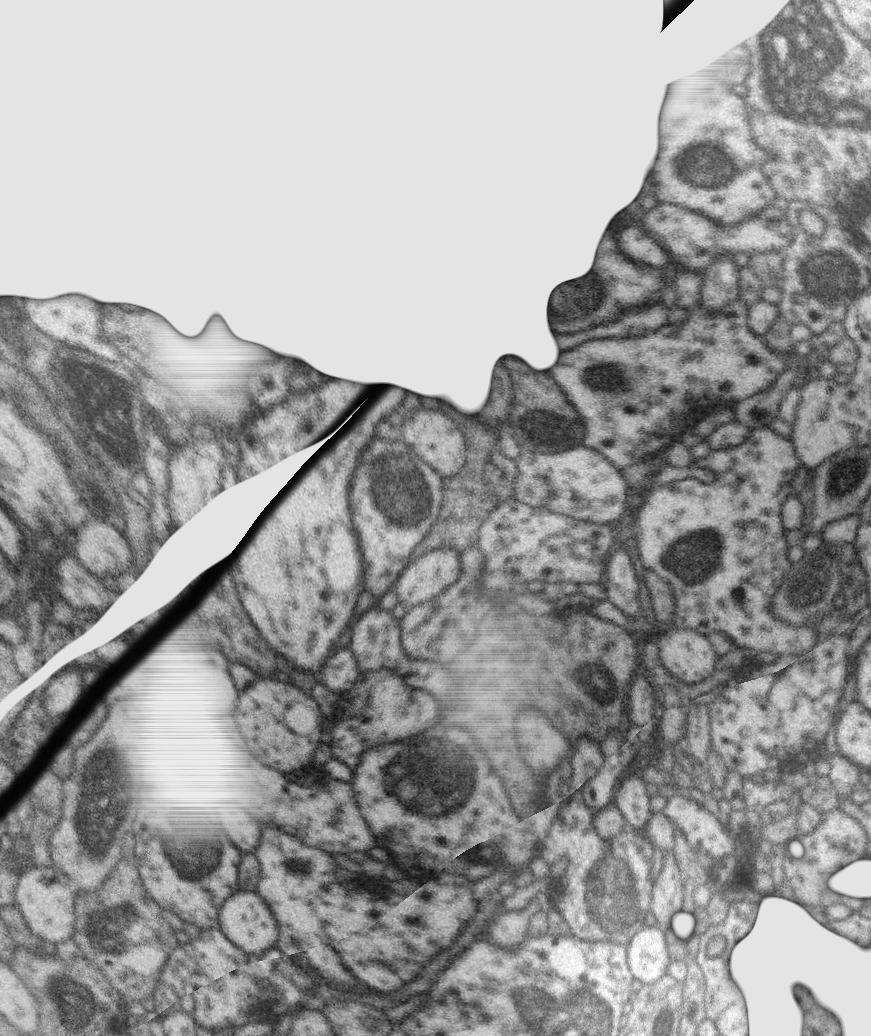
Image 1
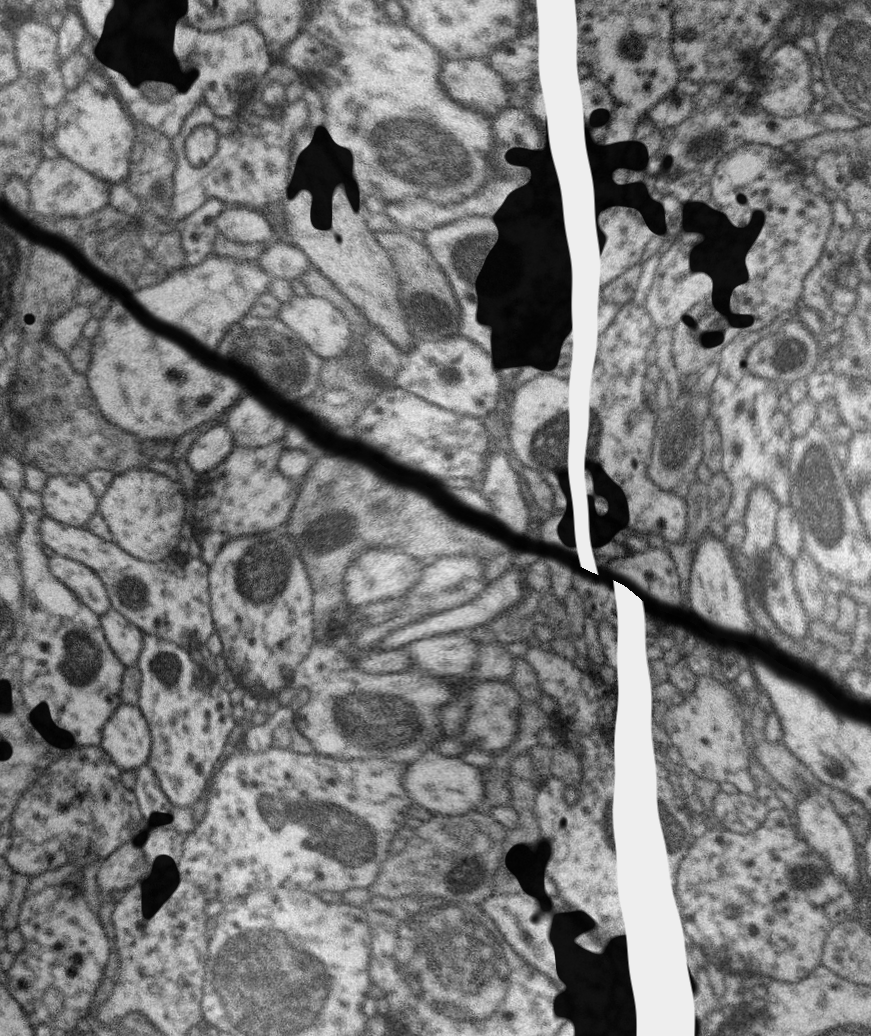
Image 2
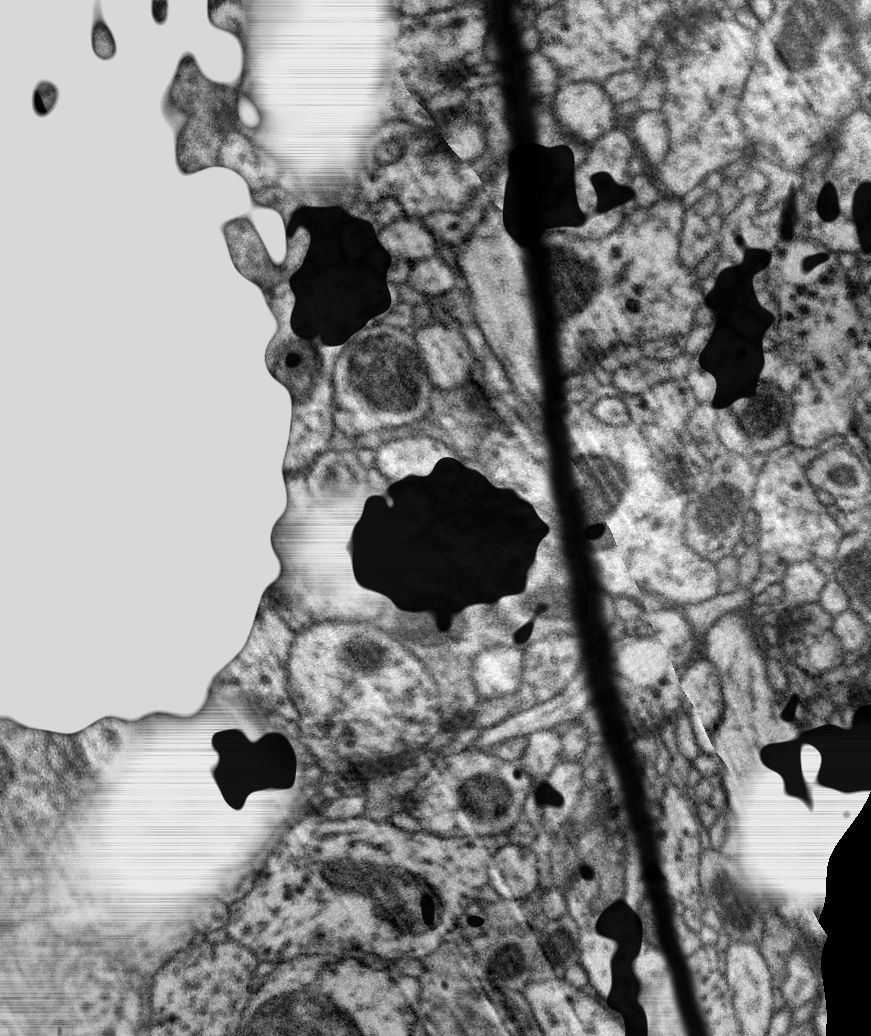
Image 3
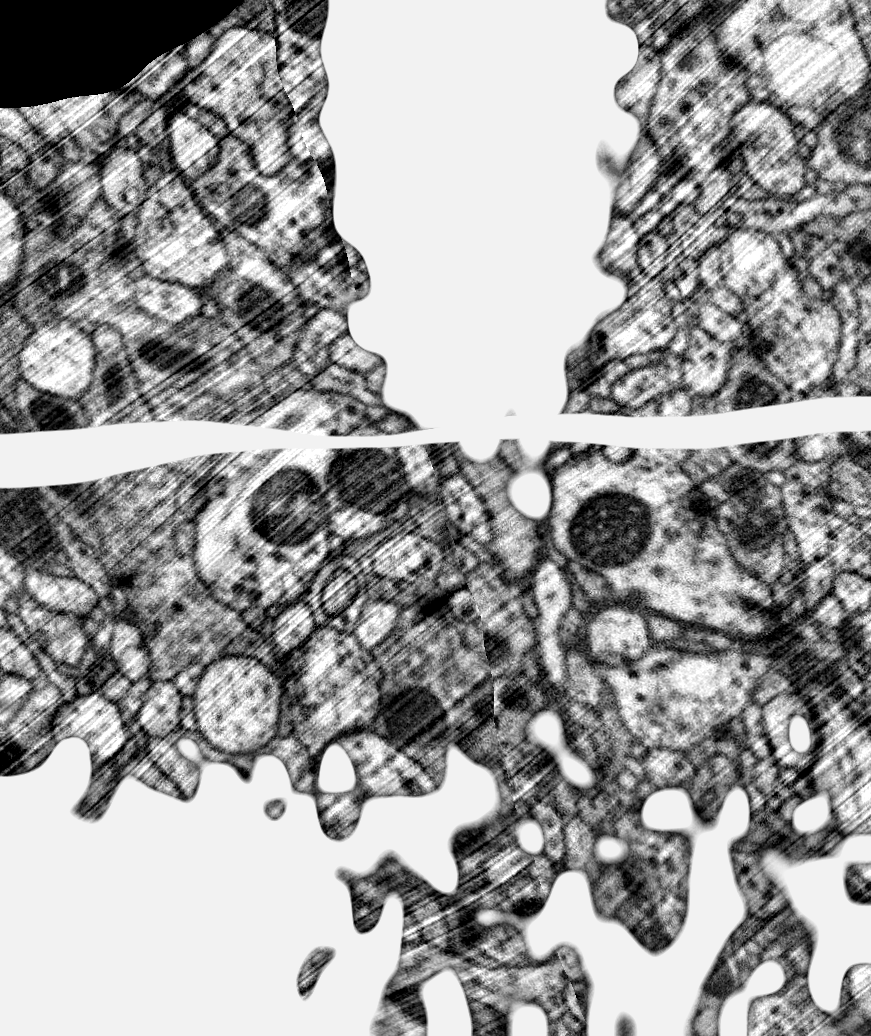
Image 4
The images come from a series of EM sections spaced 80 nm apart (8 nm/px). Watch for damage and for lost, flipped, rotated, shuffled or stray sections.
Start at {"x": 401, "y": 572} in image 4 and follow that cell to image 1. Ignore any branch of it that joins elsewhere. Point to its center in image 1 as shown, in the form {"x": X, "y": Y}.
{"x": 427, "y": 578}

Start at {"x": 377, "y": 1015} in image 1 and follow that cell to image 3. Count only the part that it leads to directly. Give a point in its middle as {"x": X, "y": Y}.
{"x": 208, "y": 915}

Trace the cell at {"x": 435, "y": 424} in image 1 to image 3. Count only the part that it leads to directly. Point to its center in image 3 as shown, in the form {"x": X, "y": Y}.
{"x": 447, "y": 360}

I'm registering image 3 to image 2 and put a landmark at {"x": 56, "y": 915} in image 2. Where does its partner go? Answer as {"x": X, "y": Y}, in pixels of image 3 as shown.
{"x": 93, "y": 980}

